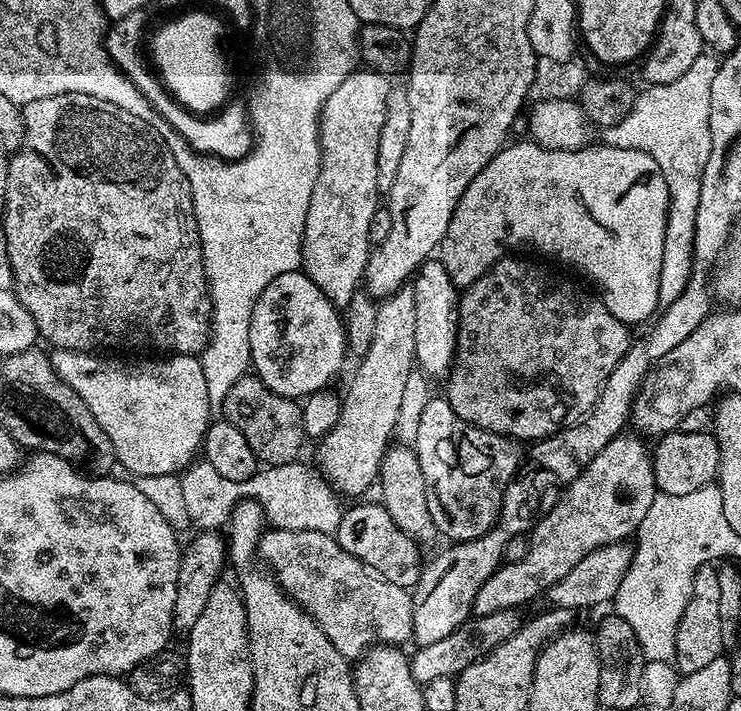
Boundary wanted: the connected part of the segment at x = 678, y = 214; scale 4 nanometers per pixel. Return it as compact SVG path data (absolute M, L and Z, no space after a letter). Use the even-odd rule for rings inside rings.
M715 55L699 56L682 78L645 87L645 92L637 95L626 116L602 132L603 143L626 150L642 150L650 154L664 172L668 187L668 221L666 238L662 242L662 274L658 282L661 306L672 304L686 290L692 273L700 183L706 158L710 158L710 82L719 65L720 60Z

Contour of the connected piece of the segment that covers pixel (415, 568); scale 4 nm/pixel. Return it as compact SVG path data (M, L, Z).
M364 502L353 503L356 505L343 513L341 525L335 533L337 542L342 546L342 550L346 550L346 554L352 554L354 558L373 568L386 582L412 590L419 581L422 569L421 545L398 526L394 526L394 518L386 514L383 504L360 503Z

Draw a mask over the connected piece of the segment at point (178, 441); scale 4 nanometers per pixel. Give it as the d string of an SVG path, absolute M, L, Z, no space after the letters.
M62 348L51 353L52 368L72 387L74 394L78 394L78 398L82 398L82 402L86 402L86 406L90 410L90 414L94 414L98 426L102 426L102 430L106 430L106 438L110 438L110 442L114 446L114 454L118 463L126 466L129 474L132 476L149 476L150 474L170 474L174 476L183 473L197 459L198 449L203 445L204 435L214 416L214 413L212 413L214 412L214 405L206 394L206 374L202 374L199 359L196 356L169 355L167 358L144 358L141 364L127 364L124 360L103 360L100 356L103 355L71 352Z

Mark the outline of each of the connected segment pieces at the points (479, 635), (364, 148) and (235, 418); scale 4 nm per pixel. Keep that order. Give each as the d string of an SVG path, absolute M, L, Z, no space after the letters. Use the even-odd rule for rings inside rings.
M515 608L498 610L494 614L485 616L473 615L452 633L447 634L446 638L417 647L416 653L413 651L410 656L414 678L423 686L434 682L434 678L459 676L462 670L466 670L466 666L470 666L474 661L490 654L490 650L502 646L502 642L506 642L506 638L513 636L521 626L522 616L520 615L521 613Z
M357 70L345 78L342 86L326 98L320 111L320 177L314 182L314 194L310 194L310 210L306 210L302 270L326 294L337 310L343 310L350 298L361 287L364 267L368 261L370 245L370 218L378 207L378 134L382 134L382 122L386 118L386 98L392 84L381 72Z
M255 374L244 376L226 394L222 405L223 419L228 420L250 442L257 461L261 465L290 463L300 456L300 447L306 444L302 426L301 405L295 400L274 394Z

